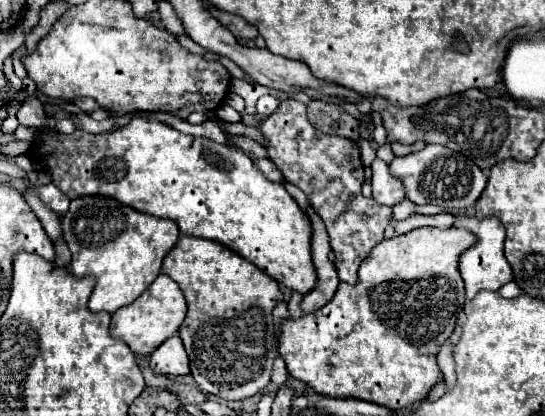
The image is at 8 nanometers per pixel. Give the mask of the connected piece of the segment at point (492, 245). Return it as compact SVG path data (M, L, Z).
M456 214L454 216L454 226L456 228L466 228L476 236L476 242L464 250L458 258L458 270L464 280L466 288L466 300L472 300L478 290L498 290L506 282L512 280L512 268L508 260L504 258L504 224L498 218L484 218L478 220L476 216L466 216L466 214Z

